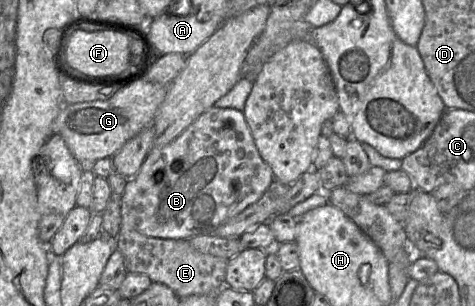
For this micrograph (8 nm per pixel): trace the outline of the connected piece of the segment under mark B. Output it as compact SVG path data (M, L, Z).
M212 106L196 119L175 140L161 149L152 149L145 159L140 171L127 181L121 198L121 229L134 230L143 235L159 239L188 240L201 234L213 234L214 230L228 220L243 212L247 207L257 202L274 181L270 166L261 157L251 130L242 111L231 108Z

